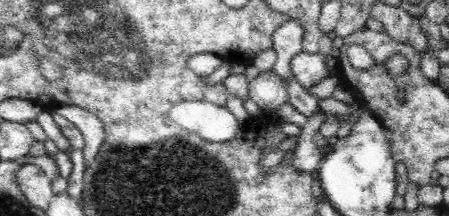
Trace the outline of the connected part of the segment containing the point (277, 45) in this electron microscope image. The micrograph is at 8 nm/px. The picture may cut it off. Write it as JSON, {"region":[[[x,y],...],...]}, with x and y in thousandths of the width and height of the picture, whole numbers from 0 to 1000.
{"region":[[[635,97],[604,157],[604,227],[617,255],[615,292],[604,333],[626,366],[626,384],[641,403],[646,361],[646,278],[661,241],[673,236],[675,134],[661,97]]]}

